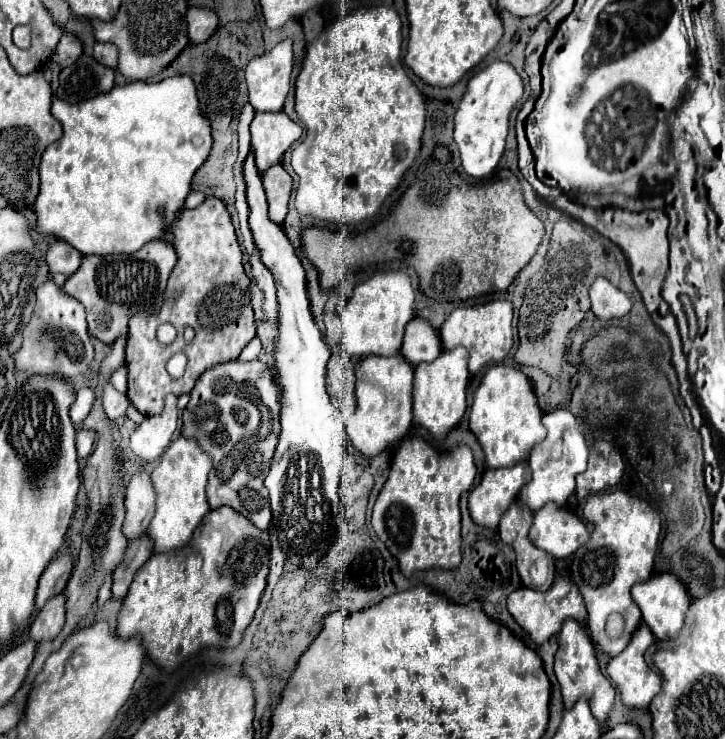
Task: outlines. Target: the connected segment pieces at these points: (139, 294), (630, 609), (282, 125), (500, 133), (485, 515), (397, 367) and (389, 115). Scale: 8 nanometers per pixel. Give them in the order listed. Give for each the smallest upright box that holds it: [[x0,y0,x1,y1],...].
[[61,242,177,346],[571,490,661,656],[251,112,301,174],[455,62,523,179],[469,464,529,530],[347,354,413,456],[291,6,425,222]]

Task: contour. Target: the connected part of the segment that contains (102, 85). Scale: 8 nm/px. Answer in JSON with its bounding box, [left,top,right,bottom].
[55,54,115,104]

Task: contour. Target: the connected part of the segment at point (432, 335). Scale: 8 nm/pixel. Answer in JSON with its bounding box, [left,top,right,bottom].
[401,316,443,366]

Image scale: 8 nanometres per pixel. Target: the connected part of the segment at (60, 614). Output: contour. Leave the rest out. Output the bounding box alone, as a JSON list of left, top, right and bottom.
[29,594,65,644]

